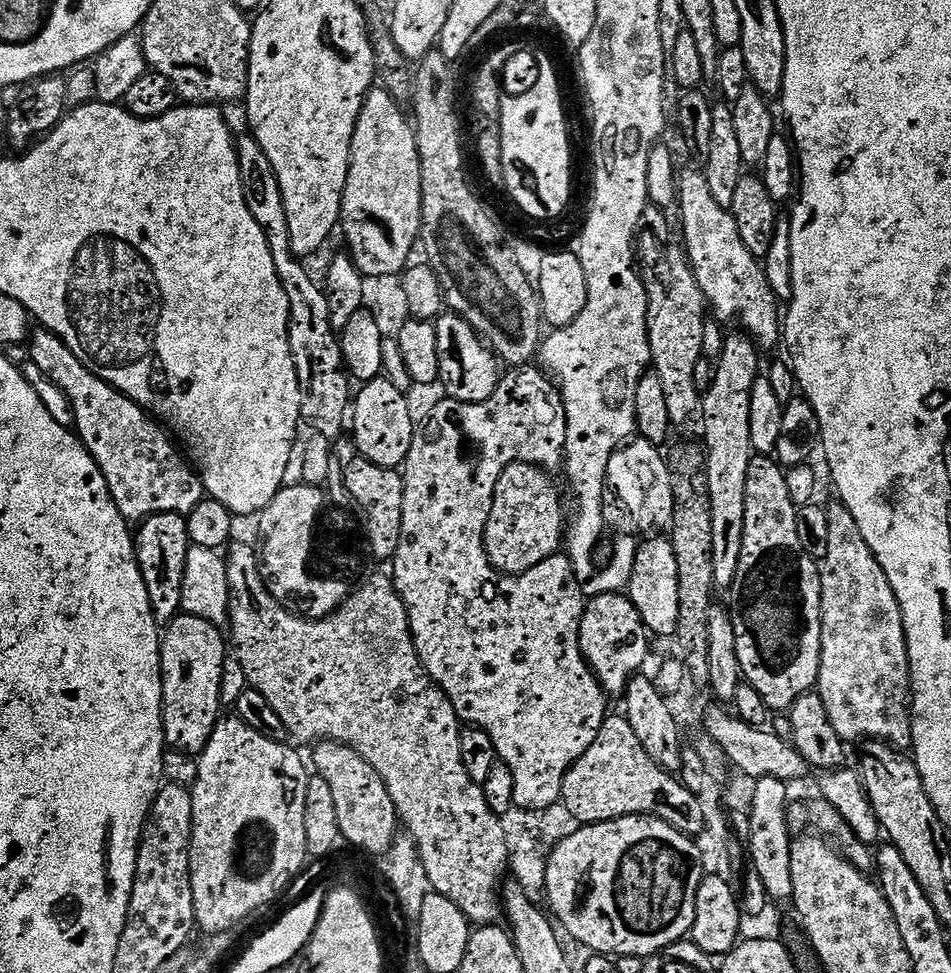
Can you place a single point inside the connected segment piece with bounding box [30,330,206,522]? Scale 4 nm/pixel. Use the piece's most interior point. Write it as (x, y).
(147, 475)

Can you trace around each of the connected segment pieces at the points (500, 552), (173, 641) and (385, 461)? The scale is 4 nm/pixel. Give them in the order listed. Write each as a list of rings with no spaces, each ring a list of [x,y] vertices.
[[[517,462],[504,471],[496,487],[496,496],[492,499],[492,507],[488,514],[488,523],[484,525],[484,550],[489,560],[496,567],[502,562],[506,568],[517,572],[529,572],[540,562],[561,551],[566,540],[566,520],[564,524],[564,508],[560,505],[560,492],[547,471],[536,464]]]
[[[180,614],[167,625],[166,631],[163,633],[160,646],[160,669],[164,675],[164,739],[169,749],[189,754],[199,754],[203,752],[204,747],[210,742],[210,738],[214,734],[217,724],[219,724],[222,719],[222,713],[220,713],[222,712],[220,691],[222,690],[223,666],[226,657],[226,651],[224,651],[224,640],[226,644],[226,636],[225,633],[223,636],[220,632],[223,631],[221,631],[217,625],[206,622],[202,618]]]
[[[385,378],[367,381],[354,400],[354,411],[350,416],[351,427],[356,427],[354,439],[359,455],[383,468],[399,469],[408,456],[405,445],[414,435],[412,412],[408,409],[408,400]]]

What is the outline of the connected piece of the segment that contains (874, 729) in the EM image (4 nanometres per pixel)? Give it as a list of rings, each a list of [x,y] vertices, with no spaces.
[[[839,502],[827,505],[829,553],[820,564],[822,582],[822,654],[818,693],[830,722],[845,742],[883,742],[897,750],[912,748],[912,666],[908,663],[907,632],[898,598],[882,566],[874,558],[854,514]]]

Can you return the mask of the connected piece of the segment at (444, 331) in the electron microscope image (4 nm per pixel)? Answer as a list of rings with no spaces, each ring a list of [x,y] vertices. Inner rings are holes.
[[[453,312],[443,313],[435,321],[436,337],[438,338],[438,352],[440,354],[440,378],[439,383],[449,397],[453,400],[461,400],[464,403],[486,402],[496,392],[502,379],[501,361],[496,353],[478,333]]]

